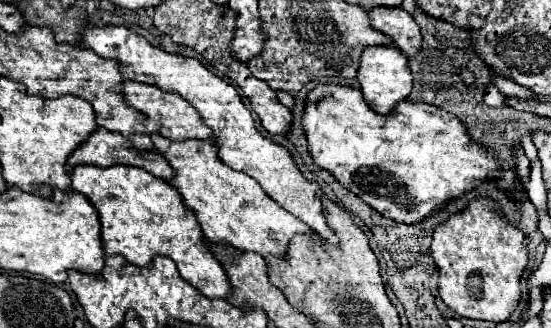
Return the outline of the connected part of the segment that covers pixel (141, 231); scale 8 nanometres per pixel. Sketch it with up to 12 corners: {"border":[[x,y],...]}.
{"border":[[76,166],[106,254],[176,262],[206,298],[232,284],[178,190],[144,168]]}

